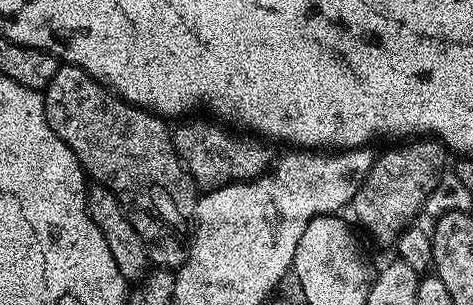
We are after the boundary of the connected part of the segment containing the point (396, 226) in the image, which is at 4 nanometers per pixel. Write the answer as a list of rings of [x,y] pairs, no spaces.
[[[410,140],[403,150],[378,154],[366,178],[362,181],[352,203],[358,222],[382,246],[393,247],[419,213],[423,213],[432,188],[447,173],[448,151],[437,140]]]

